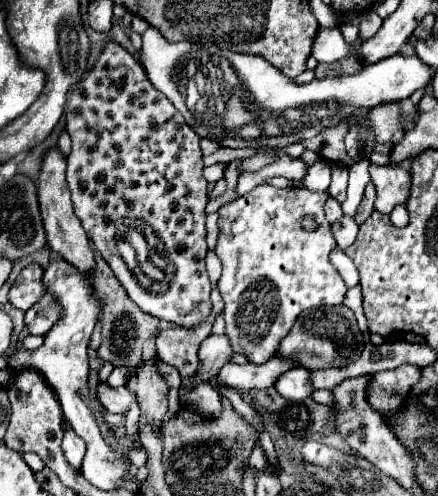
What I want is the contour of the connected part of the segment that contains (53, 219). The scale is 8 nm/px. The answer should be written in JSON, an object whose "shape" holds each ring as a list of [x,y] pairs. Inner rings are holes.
{"shape":[[[59,149],[47,151],[47,155],[43,159],[39,183],[37,183],[39,185],[37,195],[39,195],[39,207],[41,207],[43,227],[45,227],[45,233],[47,233],[47,243],[51,247],[51,251],[55,251],[61,259],[67,259],[67,263],[71,263],[79,271],[91,271],[91,275],[93,275],[95,273],[93,251],[89,247],[89,239],[87,239],[85,229],[81,227],[81,221],[73,213],[71,191],[67,187],[65,171],[67,171],[67,159],[65,159],[65,155],[61,155]]]}

